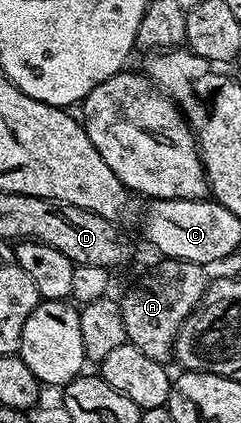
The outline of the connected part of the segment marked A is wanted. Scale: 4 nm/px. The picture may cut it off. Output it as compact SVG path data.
M161 259L140 282L120 298L119 306L124 319L127 341L133 343L144 356L167 363L173 355L174 340L180 324L198 306L210 283L207 269L192 261Z

